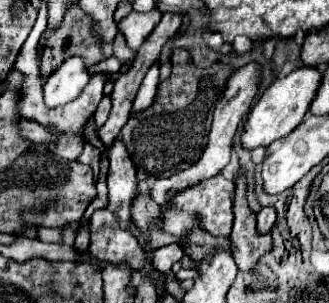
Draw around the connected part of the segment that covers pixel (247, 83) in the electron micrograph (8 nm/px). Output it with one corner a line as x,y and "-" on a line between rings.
248,64
248,66
240,68
236,74
230,76
230,82
226,84
224,96
222,96
222,100
216,104
214,122
212,122
212,128
210,128
210,134
208,134
208,144
206,144
202,156
200,156
190,168
186,168
184,172
178,172
178,174
174,174
174,176
170,176
170,178
158,178
158,180
154,182
152,200
154,200
156,204
160,204
162,208
166,208
166,206
170,206
170,200
172,200
178,192
182,192
182,190
186,190
186,188
190,188
190,186
194,186
194,184
200,184
200,182
216,176
218,172
222,172
222,168
230,162
232,138
234,138
234,134
236,134
236,130
238,130
238,124
242,122
242,118
244,118
244,116
248,114
248,110
250,110
250,104
252,104
252,100
254,100
254,96
256,96
256,92
258,92
258,82
260,82
260,66
258,66
258,64

